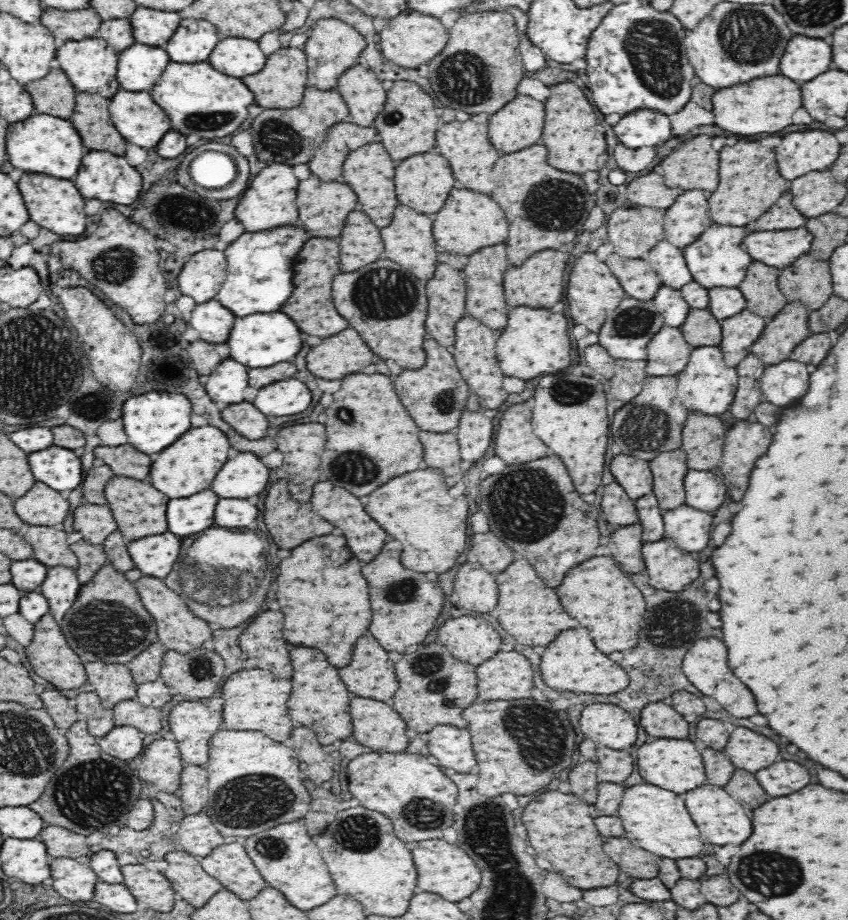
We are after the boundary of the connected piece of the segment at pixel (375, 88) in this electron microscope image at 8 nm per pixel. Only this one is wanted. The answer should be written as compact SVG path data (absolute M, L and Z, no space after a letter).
M358 64L348 67L340 76L338 92L350 108L354 124L370 126L374 118L382 112L386 102L386 90L374 71Z

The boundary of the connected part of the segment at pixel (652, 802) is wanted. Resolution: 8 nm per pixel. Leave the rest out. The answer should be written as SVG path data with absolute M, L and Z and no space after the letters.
M654 784L632 786L624 792L618 812L624 822L628 838L638 840L640 848L650 850L656 856L678 860L678 858L694 858L704 850L704 842L684 806L684 800L674 792L668 792L664 788L654 788Z

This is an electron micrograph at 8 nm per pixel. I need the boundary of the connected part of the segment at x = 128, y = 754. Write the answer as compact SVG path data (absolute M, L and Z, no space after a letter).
M115 726L96 740L106 754L120 760L131 760L143 752L142 734L132 726Z

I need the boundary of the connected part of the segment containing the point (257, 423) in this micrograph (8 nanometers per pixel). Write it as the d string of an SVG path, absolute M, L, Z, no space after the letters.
M250 402L225 405L222 408L224 410L220 414L222 414L224 421L244 438L258 440L268 434L266 416L260 410L256 410Z

